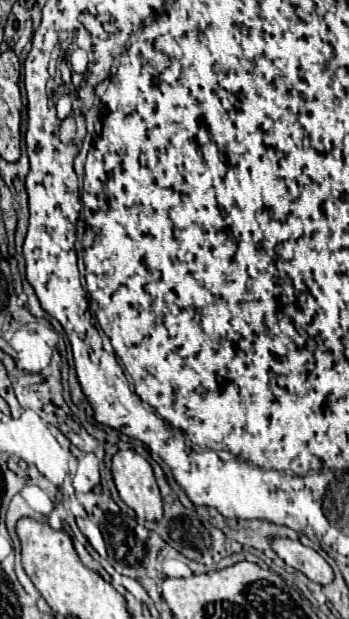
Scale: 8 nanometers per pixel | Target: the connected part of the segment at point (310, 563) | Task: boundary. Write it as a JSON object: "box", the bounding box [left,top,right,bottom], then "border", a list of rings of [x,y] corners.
{"box":[273,538,333,584],"border":[[[275,538],[273,548],[285,560],[285,564],[293,566],[295,570],[301,570],[309,580],[317,584],[333,582],[333,568],[327,564],[327,560],[313,548],[303,546],[299,540]]]}

